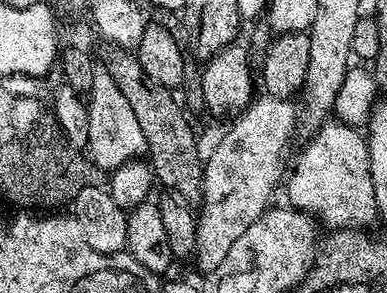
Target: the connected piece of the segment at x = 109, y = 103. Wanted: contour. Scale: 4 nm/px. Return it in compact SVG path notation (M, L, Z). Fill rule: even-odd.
M98 70L95 81L88 93L88 142L90 143L90 160L99 170L113 170L122 164L131 163L147 151L144 131L132 112L128 100L120 92L120 87L113 81L106 70Z

